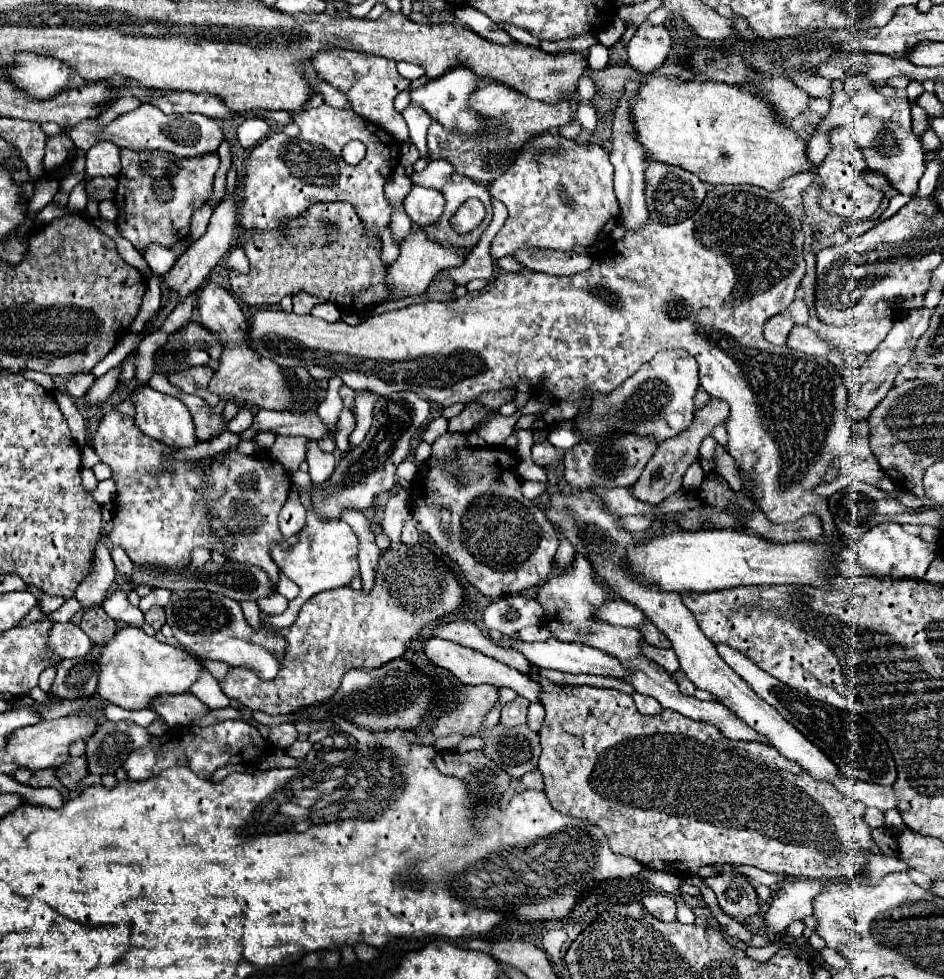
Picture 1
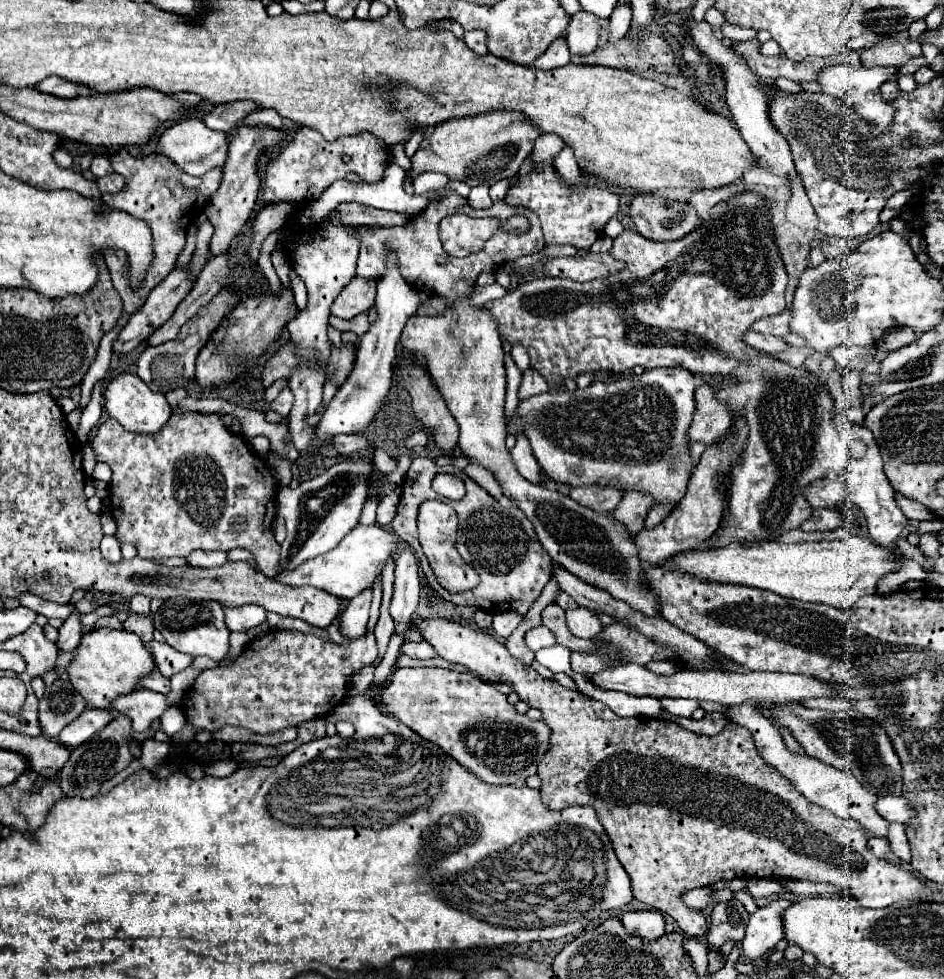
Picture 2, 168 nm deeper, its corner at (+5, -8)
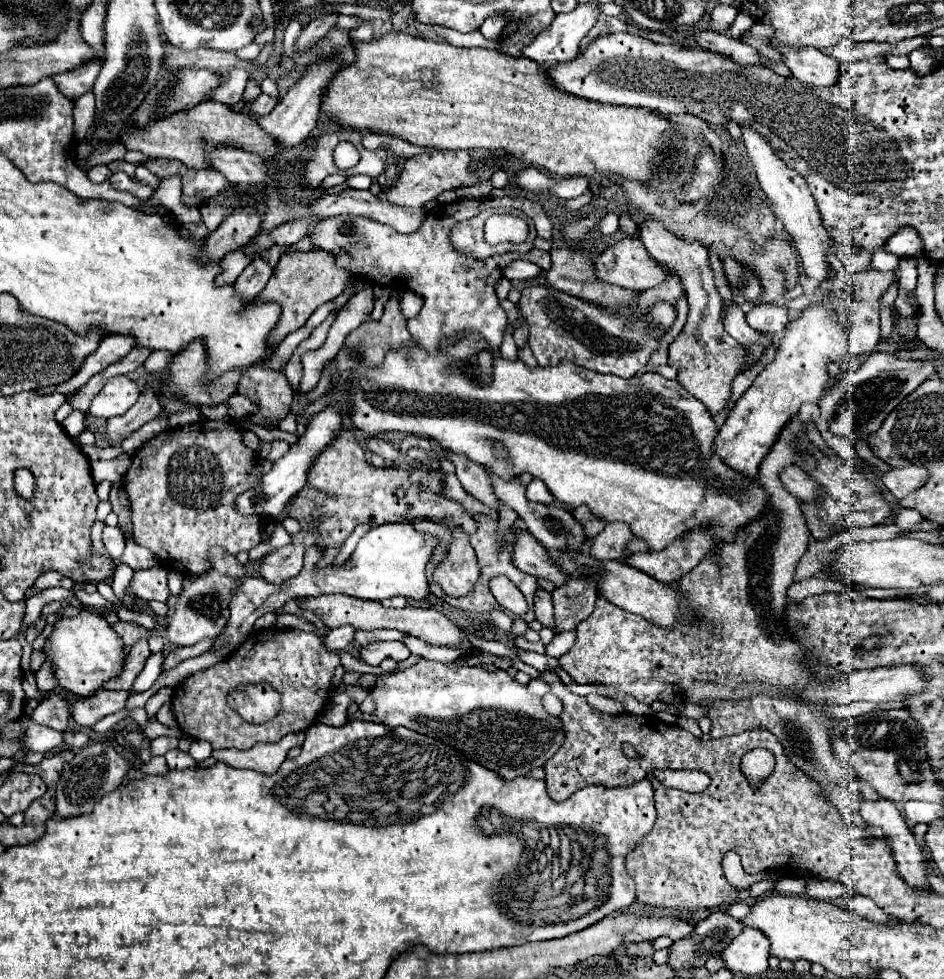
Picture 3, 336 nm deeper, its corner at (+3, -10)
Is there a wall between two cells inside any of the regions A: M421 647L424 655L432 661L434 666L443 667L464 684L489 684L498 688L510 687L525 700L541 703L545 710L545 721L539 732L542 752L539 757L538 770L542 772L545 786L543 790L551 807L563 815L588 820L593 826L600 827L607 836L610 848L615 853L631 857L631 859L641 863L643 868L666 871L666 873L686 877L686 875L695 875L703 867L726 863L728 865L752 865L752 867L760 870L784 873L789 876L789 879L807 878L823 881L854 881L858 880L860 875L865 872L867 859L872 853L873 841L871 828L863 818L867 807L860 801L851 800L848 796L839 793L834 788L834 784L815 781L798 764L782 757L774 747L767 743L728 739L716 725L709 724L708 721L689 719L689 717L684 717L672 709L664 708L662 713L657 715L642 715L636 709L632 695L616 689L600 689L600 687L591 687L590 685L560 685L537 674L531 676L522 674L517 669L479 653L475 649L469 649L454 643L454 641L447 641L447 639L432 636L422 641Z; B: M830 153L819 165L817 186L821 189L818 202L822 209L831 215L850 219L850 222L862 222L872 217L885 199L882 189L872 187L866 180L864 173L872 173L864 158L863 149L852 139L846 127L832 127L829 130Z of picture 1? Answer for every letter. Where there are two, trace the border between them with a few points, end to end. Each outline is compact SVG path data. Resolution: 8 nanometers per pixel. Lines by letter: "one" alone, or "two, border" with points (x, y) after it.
A: two, border (532, 675), (532, 679), (540, 686), (539, 701)
B: one

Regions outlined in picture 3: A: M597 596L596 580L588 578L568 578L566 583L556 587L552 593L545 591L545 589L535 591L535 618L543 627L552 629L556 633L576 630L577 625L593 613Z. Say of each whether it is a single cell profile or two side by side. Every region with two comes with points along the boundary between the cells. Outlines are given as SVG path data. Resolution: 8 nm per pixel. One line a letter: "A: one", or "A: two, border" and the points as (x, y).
A: two, border (552, 593), (553, 611), (554, 629)

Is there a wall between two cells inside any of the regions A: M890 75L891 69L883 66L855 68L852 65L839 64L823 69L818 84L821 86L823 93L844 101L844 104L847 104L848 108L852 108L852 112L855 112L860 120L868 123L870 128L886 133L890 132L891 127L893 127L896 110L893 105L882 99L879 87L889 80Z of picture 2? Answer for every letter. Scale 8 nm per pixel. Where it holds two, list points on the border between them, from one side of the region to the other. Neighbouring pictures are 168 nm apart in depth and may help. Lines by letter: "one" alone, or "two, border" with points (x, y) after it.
A: one

